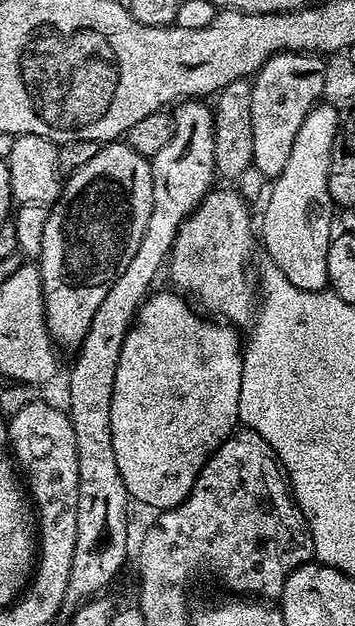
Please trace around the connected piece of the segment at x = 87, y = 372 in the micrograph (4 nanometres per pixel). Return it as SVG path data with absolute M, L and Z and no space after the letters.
M183 100L173 110L173 136L161 152L151 159L153 172L153 212L149 212L149 224L145 236L141 236L141 244L137 244L137 252L133 260L129 260L129 268L113 280L113 288L109 288L109 296L101 300L101 308L91 321L89 332L82 346L74 355L75 367L71 370L71 379L67 382L67 403L65 409L73 424L73 436L77 436L77 548L73 554L73 572L67 589L66 605L75 608L80 604L104 593L103 590L123 570L127 562L127 502L129 495L125 488L125 480L121 480L121 472L117 472L117 456L113 456L113 428L111 427L111 405L113 404L113 380L117 376L117 360L121 356L121 344L125 344L125 336L131 323L135 321L135 313L139 311L144 298L152 293L155 277L159 269L164 269L168 261L171 245L175 243L181 224L202 202L203 197L211 193L216 181L215 172L215 116L210 105L203 100Z

